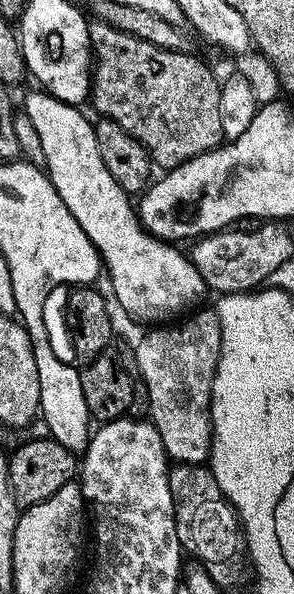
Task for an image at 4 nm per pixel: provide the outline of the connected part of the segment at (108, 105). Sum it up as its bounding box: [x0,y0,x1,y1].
[90,22,225,170]

